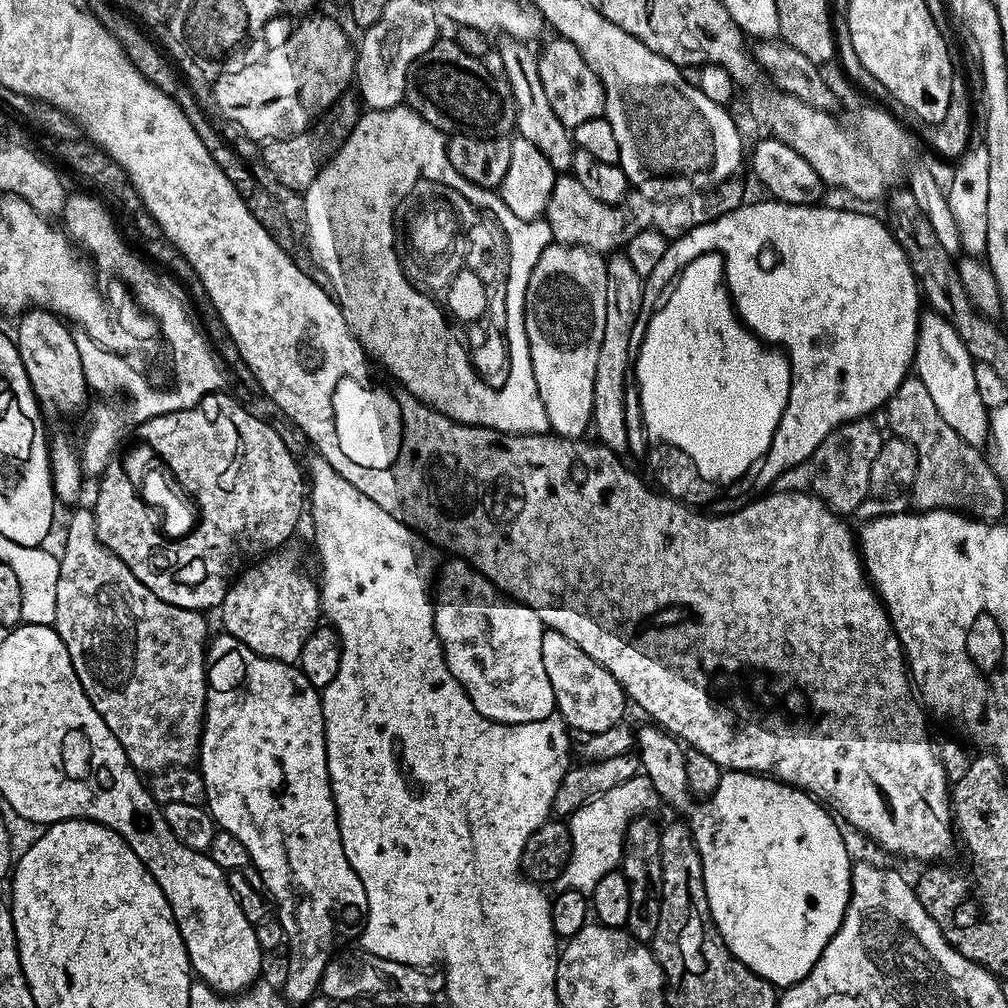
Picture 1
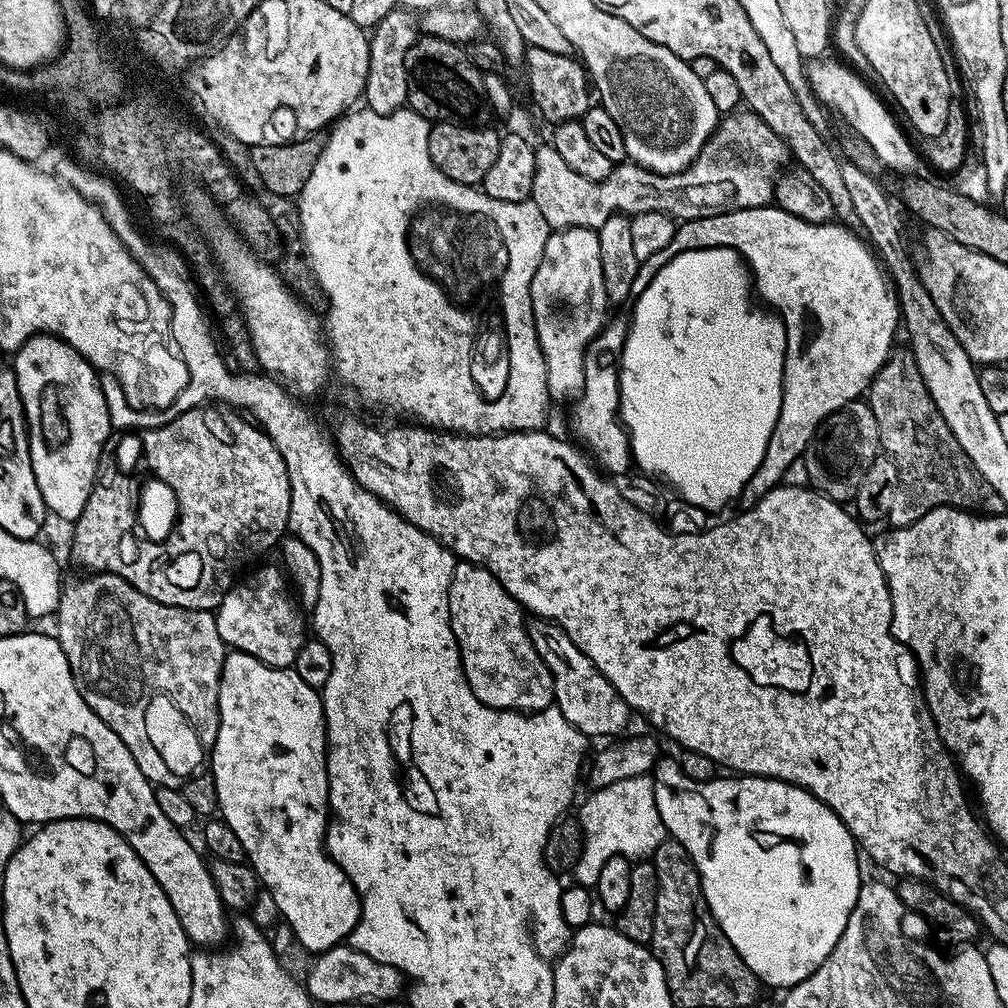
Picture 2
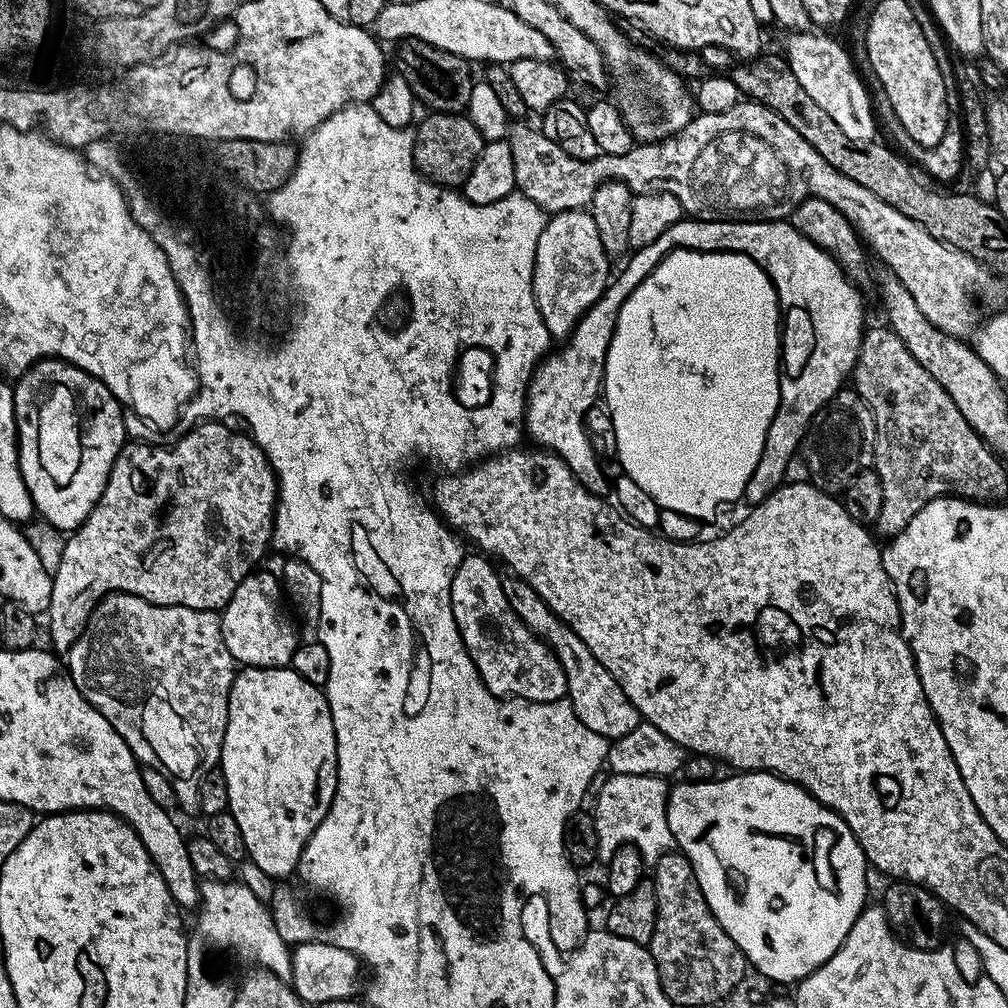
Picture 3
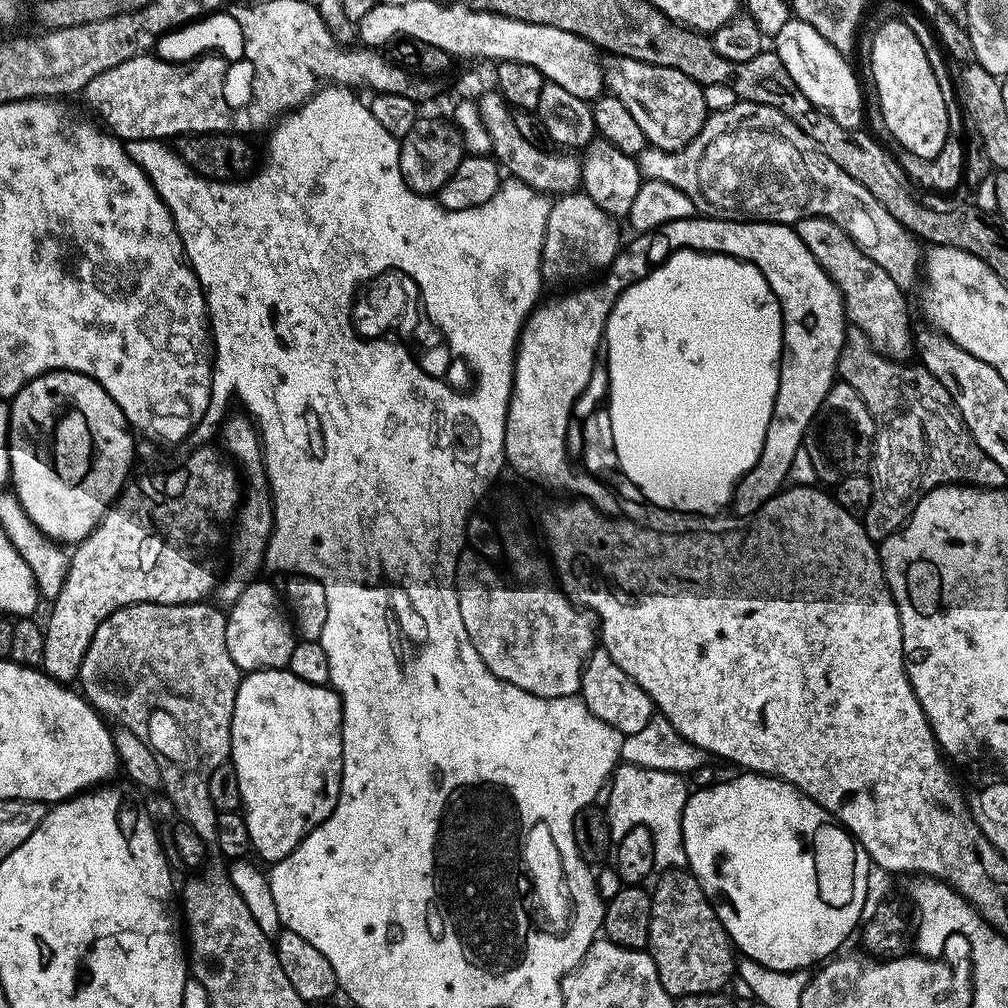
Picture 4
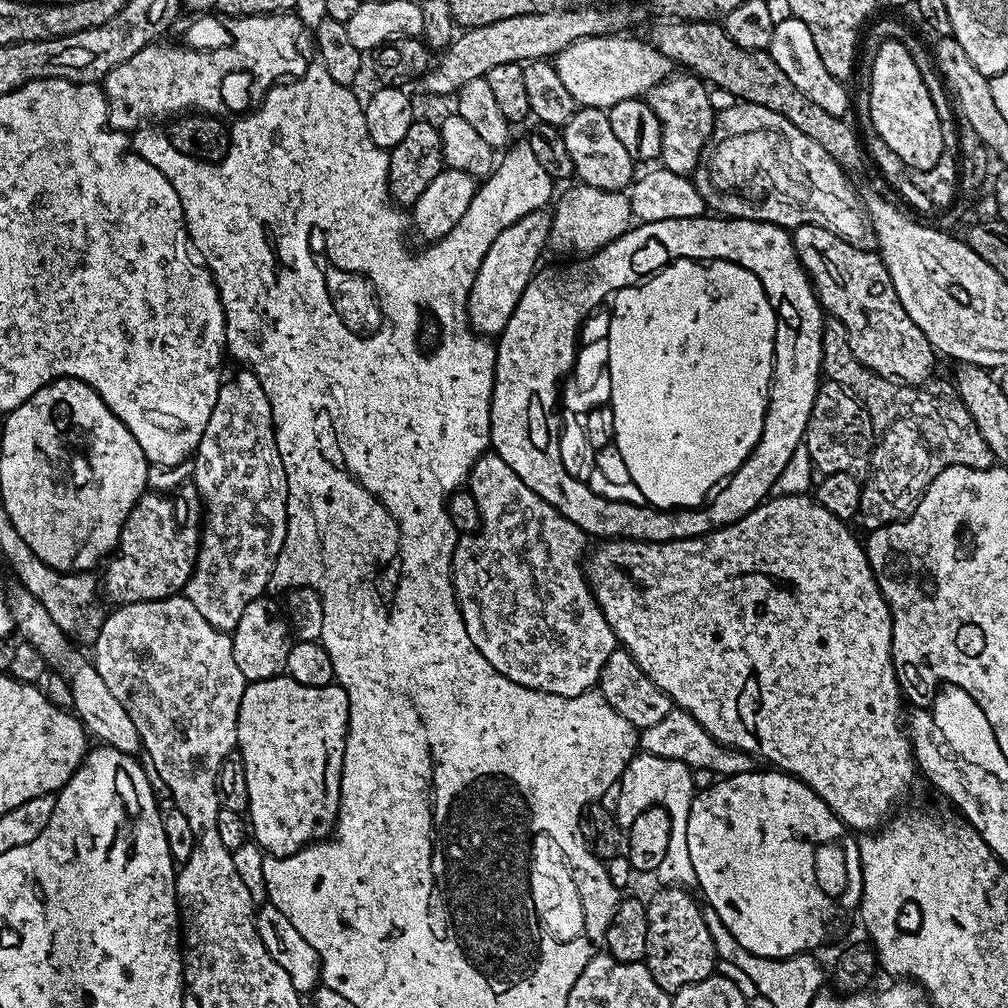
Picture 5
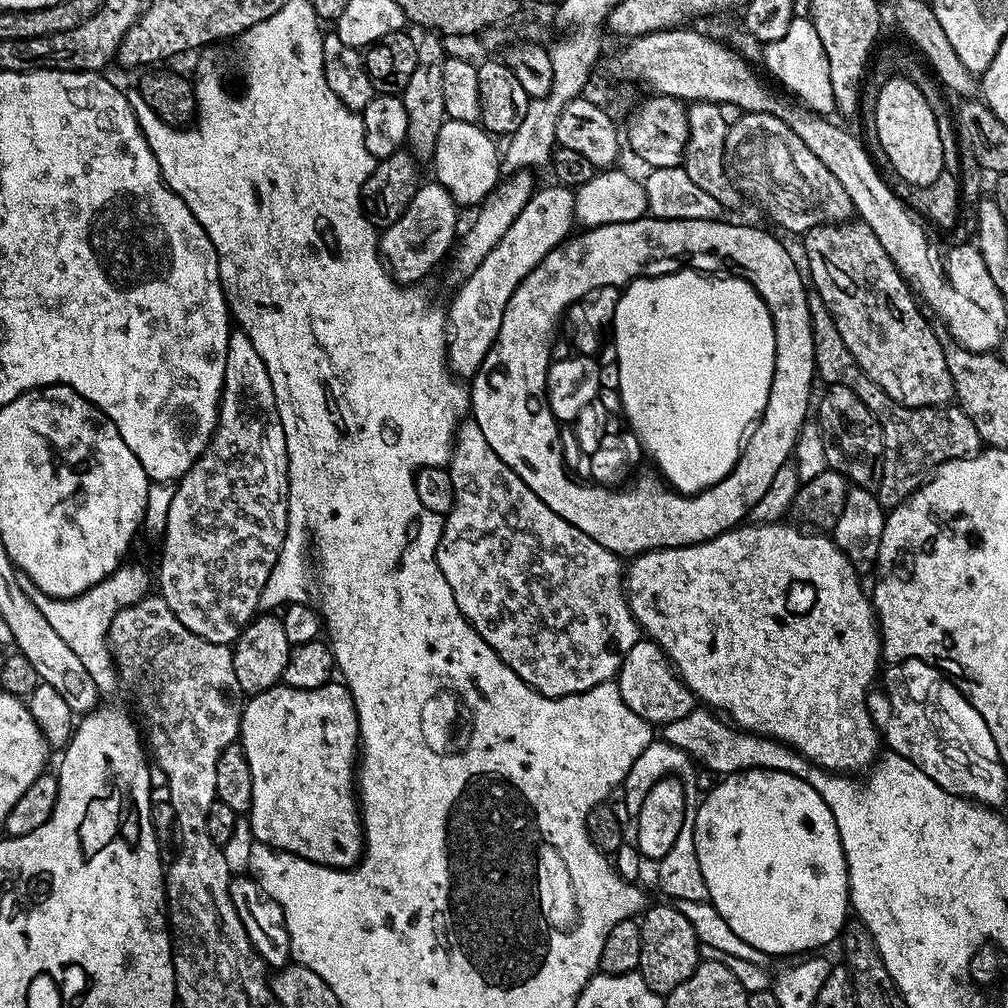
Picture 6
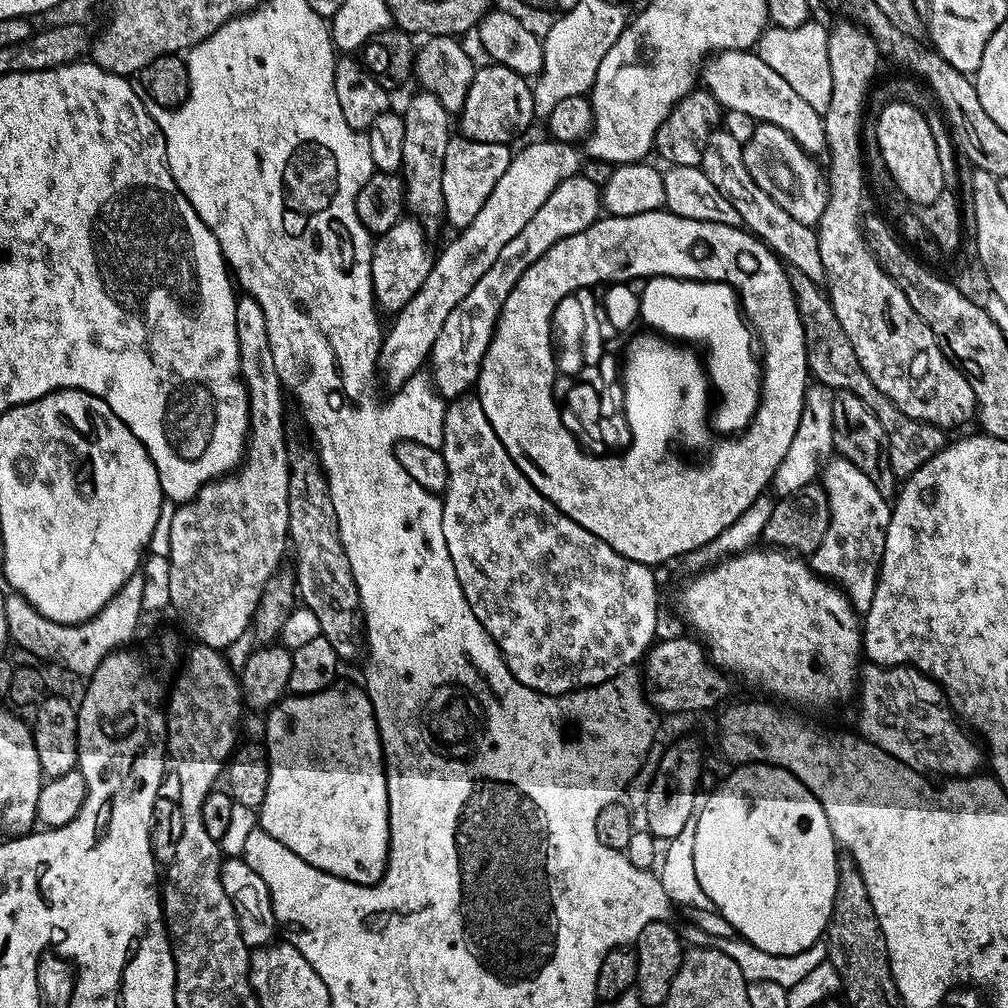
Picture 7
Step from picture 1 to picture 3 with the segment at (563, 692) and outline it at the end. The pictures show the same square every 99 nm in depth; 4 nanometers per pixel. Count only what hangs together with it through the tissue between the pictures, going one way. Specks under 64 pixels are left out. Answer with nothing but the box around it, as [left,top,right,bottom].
[500,574,642,741]

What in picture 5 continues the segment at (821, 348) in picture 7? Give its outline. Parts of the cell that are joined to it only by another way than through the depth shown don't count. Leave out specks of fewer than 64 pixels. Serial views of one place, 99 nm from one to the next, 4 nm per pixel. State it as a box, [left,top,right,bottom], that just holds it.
[822,318,993,530]

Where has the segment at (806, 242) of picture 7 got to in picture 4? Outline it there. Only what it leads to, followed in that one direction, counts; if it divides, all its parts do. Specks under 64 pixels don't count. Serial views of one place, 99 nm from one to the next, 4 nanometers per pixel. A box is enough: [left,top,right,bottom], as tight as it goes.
[602,55,710,152]

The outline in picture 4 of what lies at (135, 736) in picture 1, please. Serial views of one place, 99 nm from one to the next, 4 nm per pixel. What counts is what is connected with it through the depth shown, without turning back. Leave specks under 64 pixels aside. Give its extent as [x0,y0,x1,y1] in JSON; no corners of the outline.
[78,602,242,846]

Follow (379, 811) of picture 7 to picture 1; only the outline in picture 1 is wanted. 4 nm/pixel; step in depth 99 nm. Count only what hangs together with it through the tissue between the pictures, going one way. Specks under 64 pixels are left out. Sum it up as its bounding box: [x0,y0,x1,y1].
[198,634,368,1005]

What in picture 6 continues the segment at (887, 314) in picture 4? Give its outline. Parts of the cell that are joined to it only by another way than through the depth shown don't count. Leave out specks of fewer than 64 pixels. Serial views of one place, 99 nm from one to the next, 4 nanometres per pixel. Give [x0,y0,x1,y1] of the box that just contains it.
[802,218,954,408]

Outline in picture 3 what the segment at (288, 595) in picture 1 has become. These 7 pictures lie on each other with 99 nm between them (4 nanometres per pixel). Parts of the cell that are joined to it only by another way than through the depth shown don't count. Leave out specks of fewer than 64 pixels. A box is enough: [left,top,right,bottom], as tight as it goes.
[219,571,298,668]

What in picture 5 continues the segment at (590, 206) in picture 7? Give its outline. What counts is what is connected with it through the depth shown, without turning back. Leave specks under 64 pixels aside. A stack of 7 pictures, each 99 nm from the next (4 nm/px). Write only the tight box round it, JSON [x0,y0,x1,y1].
[468,209,552,338]

